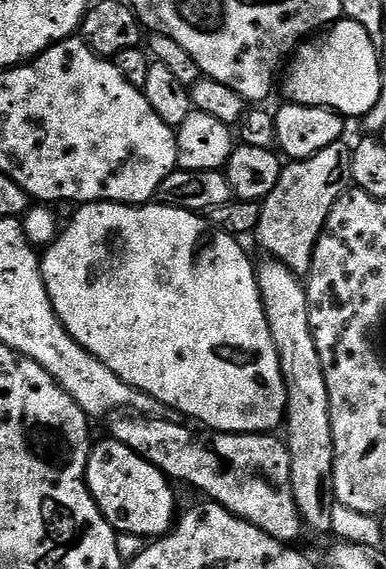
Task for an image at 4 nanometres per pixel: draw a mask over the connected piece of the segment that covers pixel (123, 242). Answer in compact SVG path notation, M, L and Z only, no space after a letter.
M85 203L71 219L71 224L60 230L41 255L43 280L49 293L51 308L63 322L63 328L83 346L96 355L122 383L134 387L140 396L148 395L163 407L180 411L188 420L200 419L204 428L212 431L228 431L234 435L262 435L284 426L287 417L287 386L281 373L281 361L277 357L277 345L273 345L273 333L269 333L269 321L265 321L265 309L259 292L257 267L243 252L238 238L221 233L207 222L202 214L164 207L162 205L132 205L130 203Z

